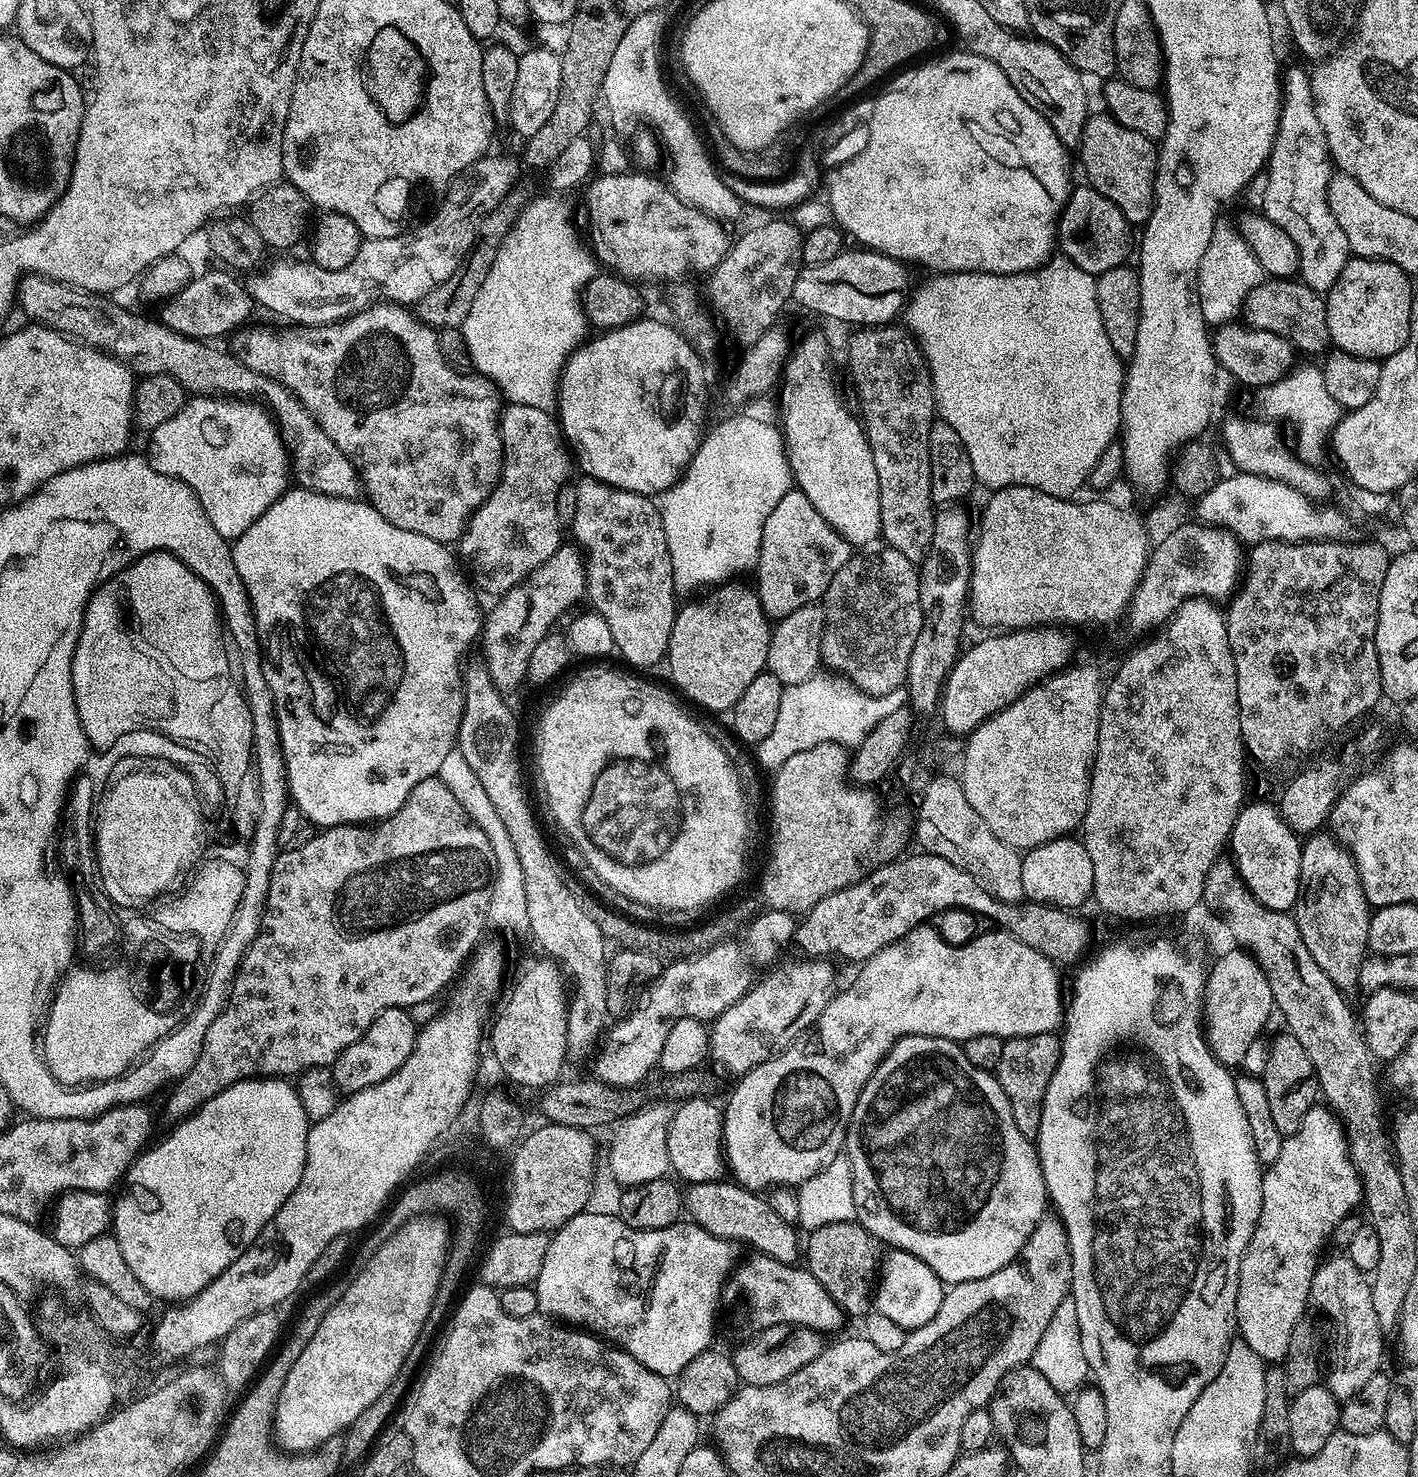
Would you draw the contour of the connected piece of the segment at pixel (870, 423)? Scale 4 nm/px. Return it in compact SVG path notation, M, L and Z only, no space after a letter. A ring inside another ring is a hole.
M864 326L848 340L848 366L856 382L860 398L859 419L868 435L874 454L874 470L878 470L880 487L880 536L889 548L906 554L913 562L924 559L934 532L936 512L930 494L930 426L937 419L936 395L932 389L932 373L924 361L924 353L916 337L907 327Z

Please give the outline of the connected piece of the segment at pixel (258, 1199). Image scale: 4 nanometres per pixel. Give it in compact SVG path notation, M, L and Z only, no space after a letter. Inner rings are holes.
M253 1078L222 1090L177 1124L161 1144L153 1143L133 1160L126 1173L128 1189L114 1204L112 1228L130 1270L152 1297L187 1302L256 1241L282 1202L294 1194L306 1166L310 1122L287 1079Z

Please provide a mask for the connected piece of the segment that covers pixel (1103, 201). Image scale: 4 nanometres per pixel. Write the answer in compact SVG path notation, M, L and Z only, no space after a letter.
M1091 186L1073 187L1068 194L1058 221L1058 248L1063 255L1086 270L1092 276L1101 276L1106 270L1114 270L1125 263L1128 251L1134 248L1134 228L1127 218L1098 190Z

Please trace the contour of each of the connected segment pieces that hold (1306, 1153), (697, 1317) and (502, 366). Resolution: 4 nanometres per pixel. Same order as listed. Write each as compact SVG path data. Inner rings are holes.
M1313 1106L1306 1118L1302 1118L1302 1126L1298 1126L1295 1134L1284 1137L1282 1148L1271 1164L1263 1169L1262 1210L1240 1263L1236 1295L1238 1336L1265 1362L1283 1361L1290 1334L1294 1334L1296 1322L1305 1319L1307 1312L1304 1311L1310 1305L1312 1275L1318 1267L1316 1255L1324 1239L1328 1240L1333 1235L1336 1224L1361 1207L1364 1195L1362 1177L1352 1164L1346 1129L1335 1111L1320 1107Z
M585 1210L580 1212L574 1218L570 1218L570 1222L566 1222L562 1228L557 1228L555 1232L551 1233L550 1239L548 1241L548 1249L546 1250L546 1262L542 1262L542 1270L538 1274L538 1278L535 1282L536 1293L538 1294L538 1306L540 1307L540 1312L543 1315L549 1318L559 1318L561 1321L567 1322L572 1326L583 1326L585 1329L592 1330L595 1329L595 1324L601 1328L599 1331L603 1333L605 1337L615 1347L623 1348L625 1352L628 1352L633 1356L635 1360L638 1362L642 1362L642 1366L646 1366L646 1370L654 1370L654 1374L658 1374L659 1376L665 1378L675 1378L680 1375L680 1372L691 1362L694 1358L698 1358L698 1354L702 1354L703 1352L709 1351L713 1347L712 1344L712 1327L716 1324L716 1308L721 1307L722 1304L722 1293L724 1290L725 1284L727 1284L730 1273L733 1271L734 1263L732 1264L732 1259L735 1258L736 1252L734 1249L733 1241L723 1237L723 1236L715 1236L714 1234L710 1234L706 1230L702 1230L702 1226L698 1226L697 1224L693 1224L691 1222L677 1222L671 1224L670 1226L666 1226L662 1230L646 1230L645 1232L639 1232L638 1230L634 1230L630 1226L626 1226L623 1222L620 1221L619 1215L612 1214L612 1216L603 1216L600 1212L592 1212L593 1210Z
M551 195L529 199L520 209L514 226L500 243L494 266L490 266L490 274L486 274L486 282L482 282L482 290L478 290L478 298L474 298L474 306L470 306L470 314L466 314L466 322L462 325L471 367L479 375L491 378L505 401L538 406L538 410L547 412L557 407L565 365L589 335L590 325L584 315L582 297L584 288L598 275L598 261L593 249L580 241L572 212L564 201L567 199Z

